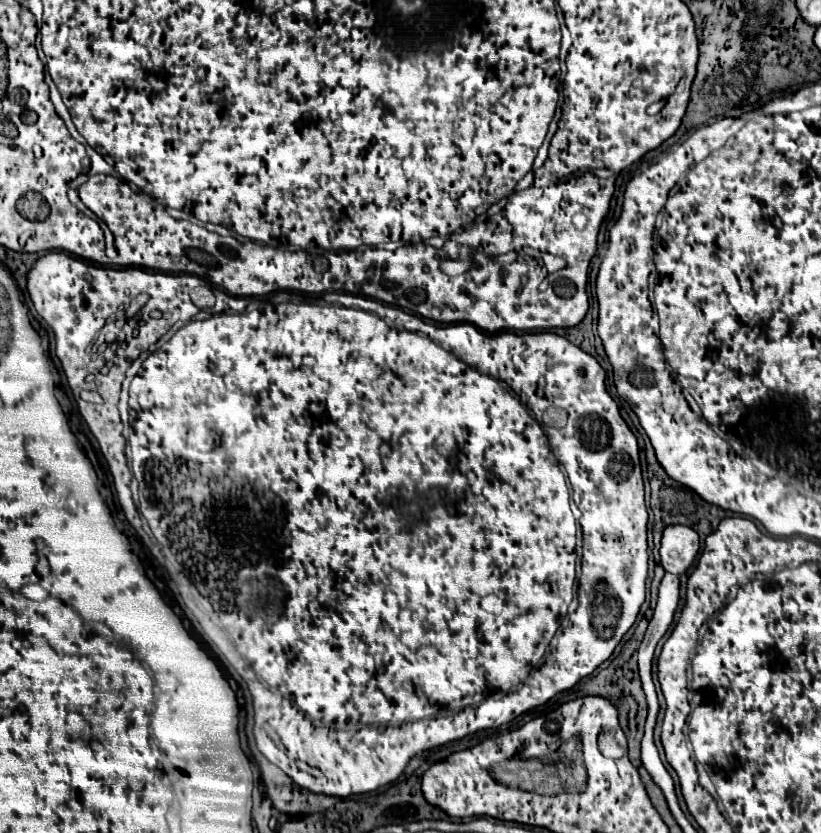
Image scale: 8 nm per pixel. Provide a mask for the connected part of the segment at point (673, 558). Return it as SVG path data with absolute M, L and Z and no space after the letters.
M668 525L662 535L660 557L668 573L682 575L700 551L700 537L686 525Z

